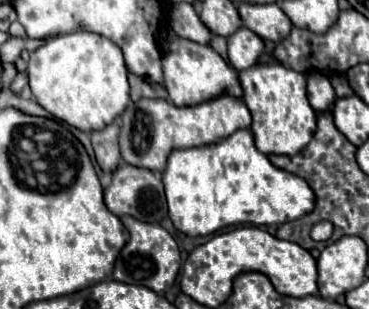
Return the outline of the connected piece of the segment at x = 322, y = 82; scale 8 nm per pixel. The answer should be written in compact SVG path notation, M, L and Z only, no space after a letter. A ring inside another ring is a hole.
M321 73L307 75L307 95L309 95L309 103L315 111L327 111L335 101L335 91L333 91L329 79Z

